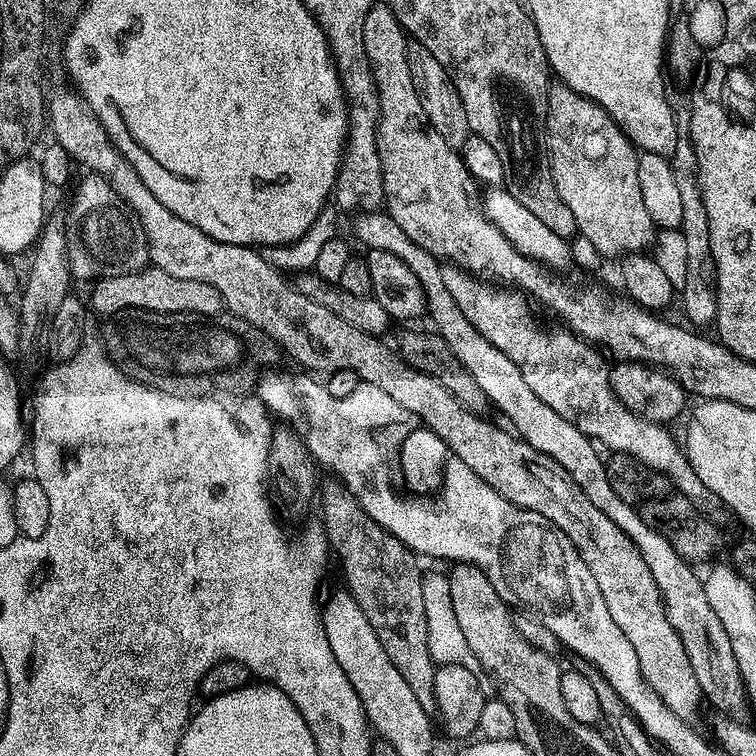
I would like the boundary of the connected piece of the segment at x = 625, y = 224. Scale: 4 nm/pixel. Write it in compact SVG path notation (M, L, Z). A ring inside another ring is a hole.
M552 82L548 86L548 109L544 115L544 139L548 150L548 161L552 167L554 186L570 206L579 235L585 236L596 251L604 258L616 256L623 258L629 254L640 254L653 243L654 225L646 206L642 203L642 194L638 190L638 149L628 136L590 98L578 94L562 82Z

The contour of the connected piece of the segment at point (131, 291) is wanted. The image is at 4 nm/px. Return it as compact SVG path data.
M145 266L139 272L97 280L91 288L91 311L93 308L94 311L101 312L101 317L104 318L111 318L125 310L169 312L209 318L219 317L225 311L222 294L218 294L218 290L210 286L210 282L190 282L190 278L174 278L174 274L166 274L166 270L155 266Z

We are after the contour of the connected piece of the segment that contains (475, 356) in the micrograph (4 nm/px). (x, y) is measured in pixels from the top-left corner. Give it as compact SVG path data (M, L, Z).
M376 210L367 211L370 213L360 215L353 222L353 234L365 244L365 249L386 250L402 258L402 262L410 266L424 291L426 312L429 317L432 315L431 327L435 335L441 336L446 346L454 350L458 362L462 362L462 366L470 370L474 382L478 382L489 405L493 409L496 407L497 413L507 416L515 423L516 435L521 440L534 446L534 450L554 458L554 462L558 462L562 470L569 472L582 494L586 494L586 498L590 498L590 502L594 502L594 506L598 506L598 510L602 510L602 514L606 514L606 518L610 518L610 522L614 522L614 526L621 528L634 542L634 546L638 546L642 558L646 558L646 566L650 566L650 574L654 574L654 582L664 600L670 626L674 626L678 638L682 638L682 650L686 650L686 658L690 658L690 666L694 666L694 678L698 678L701 697L707 703L709 700L718 711L724 712L720 714L727 719L747 721L750 705L744 679L738 670L738 658L734 658L730 637L726 635L722 621L718 614L714 614L706 598L703 579L699 575L696 577L697 569L687 560L683 560L660 534L650 530L633 505L622 502L622 498L614 494L614 486L610 486L608 477L608 465L598 458L598 454L594 454L592 441L582 434L582 430L566 422L562 414L550 410L550 406L546 406L546 402L542 402L542 398L538 398L538 394L534 394L534 390L526 386L522 370L518 370L518 366L514 366L514 362L510 362L510 358L506 358L506 354L502 354L498 346L486 342L486 338L482 338L482 334L474 330L470 318L466 318L466 314L458 310L458 302L454 302L450 290L446 290L446 285L442 283L441 261L422 250L418 242L413 242L404 233L402 226L398 226L398 222L388 216L387 211L372 211Z

